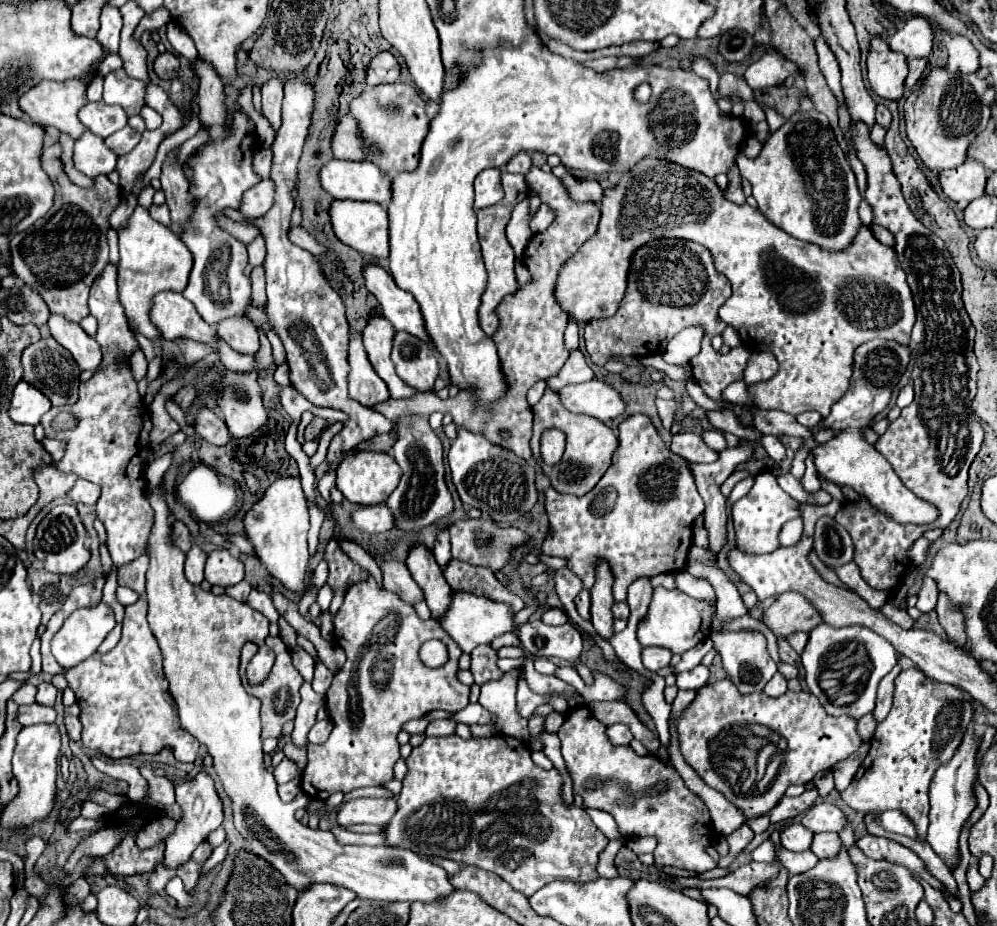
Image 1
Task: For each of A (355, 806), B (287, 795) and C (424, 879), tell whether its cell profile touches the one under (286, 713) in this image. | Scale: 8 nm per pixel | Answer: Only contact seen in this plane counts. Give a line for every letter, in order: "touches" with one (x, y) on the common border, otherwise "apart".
A: apart
B: apart
C: touches (247, 690)

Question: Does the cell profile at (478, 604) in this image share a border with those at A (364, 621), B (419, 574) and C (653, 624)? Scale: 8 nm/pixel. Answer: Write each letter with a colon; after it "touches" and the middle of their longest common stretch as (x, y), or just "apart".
A: touches (450, 636)
B: touches (448, 607)
C: apart

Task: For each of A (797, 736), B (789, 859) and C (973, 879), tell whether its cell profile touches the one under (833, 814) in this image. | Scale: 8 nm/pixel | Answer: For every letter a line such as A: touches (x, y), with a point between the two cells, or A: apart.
A: apart
B: apart
C: apart

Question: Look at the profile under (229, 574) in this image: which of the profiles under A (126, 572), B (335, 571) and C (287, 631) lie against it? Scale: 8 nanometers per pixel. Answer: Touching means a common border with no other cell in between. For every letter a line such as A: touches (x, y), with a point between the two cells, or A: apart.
A: apart
B: apart
C: apart

